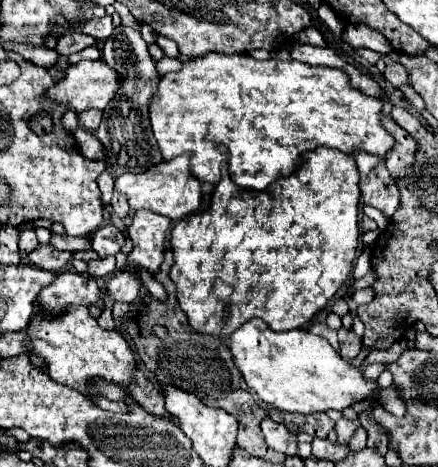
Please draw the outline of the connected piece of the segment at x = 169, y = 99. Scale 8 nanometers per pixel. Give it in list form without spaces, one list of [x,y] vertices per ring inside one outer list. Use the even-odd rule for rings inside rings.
[[[219,52],[191,58],[183,64],[181,72],[165,74],[149,106],[153,134],[163,160],[187,152],[191,154],[191,172],[201,182],[217,184],[223,174],[229,174],[237,186],[251,190],[265,190],[271,182],[287,178],[295,168],[299,168],[303,154],[319,146],[339,148],[345,154],[359,150],[385,158],[387,152],[395,148],[395,138],[381,124],[381,110],[383,102],[353,88],[349,76],[339,68],[309,66],[297,60],[259,62],[247,54]],[[219,144],[227,148],[227,154],[219,152]]]

